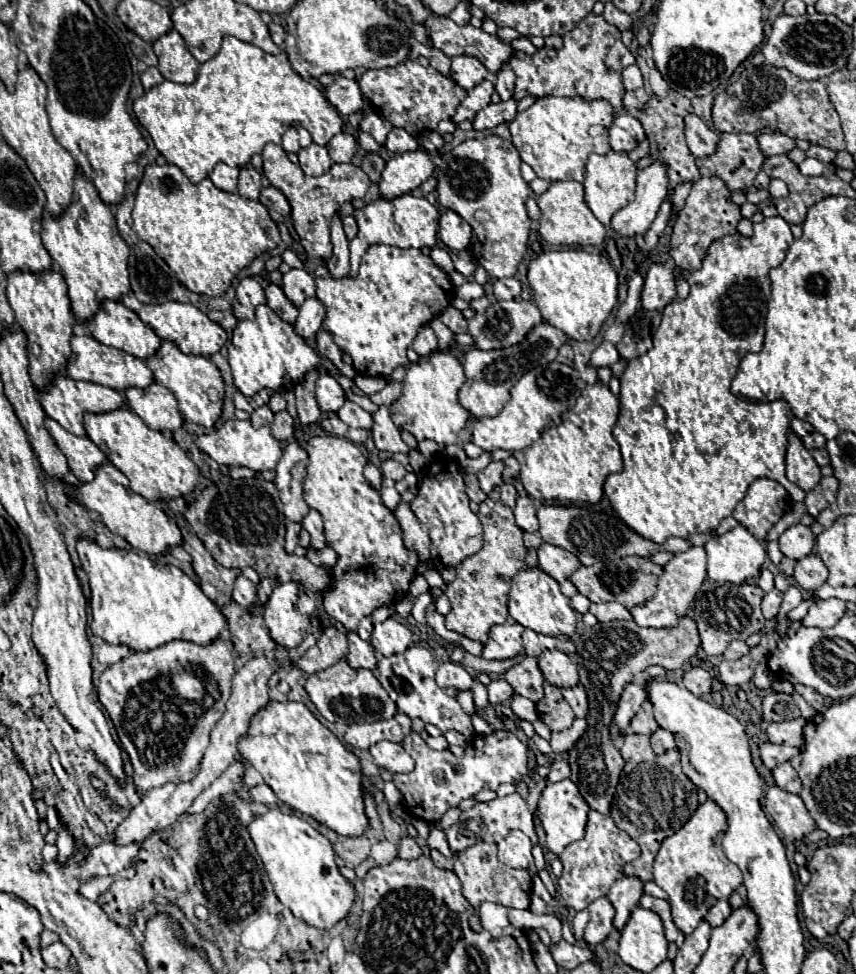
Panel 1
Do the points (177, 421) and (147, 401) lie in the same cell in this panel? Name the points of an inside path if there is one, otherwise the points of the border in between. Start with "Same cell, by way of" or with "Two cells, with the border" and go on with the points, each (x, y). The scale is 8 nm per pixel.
Same cell, by way of (163, 421), (148, 414)

